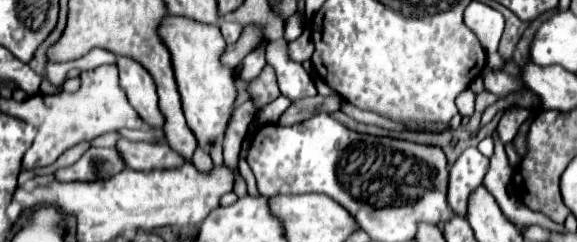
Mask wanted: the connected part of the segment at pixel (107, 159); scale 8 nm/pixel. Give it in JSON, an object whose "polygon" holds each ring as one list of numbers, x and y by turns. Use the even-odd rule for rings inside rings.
{"polygon":[[88,148,82,158,66,168,58,168,54,172,56,180,60,182,74,182,74,180,96,180,96,178,108,178,112,172,124,170,124,162,120,162,120,156,114,148]]}

